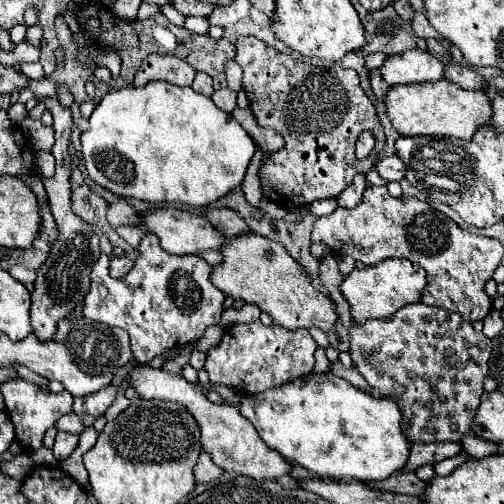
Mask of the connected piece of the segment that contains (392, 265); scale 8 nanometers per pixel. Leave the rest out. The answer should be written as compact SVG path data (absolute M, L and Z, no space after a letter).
M389 258L375 266L367 266L365 270L353 270L341 284L345 298L351 304L351 316L357 324L363 324L371 318L393 318L393 314L407 306L421 302L423 288L427 286L425 270L419 264L413 264L407 258Z

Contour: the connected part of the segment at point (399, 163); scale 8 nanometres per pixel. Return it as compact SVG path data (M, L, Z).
M389 156L377 164L377 172L385 182L401 182L405 178L405 164L399 156Z

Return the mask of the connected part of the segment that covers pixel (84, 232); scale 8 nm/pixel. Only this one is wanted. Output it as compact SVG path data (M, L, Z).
M47 98L45 106L53 114L53 120L55 120L53 122L53 128L55 128L53 156L57 160L57 170L55 170L53 178L49 178L49 180L43 178L43 184L45 184L45 190L47 190L47 196L51 202L51 210L55 216L59 236L51 244L51 252L49 252L47 260L37 270L35 290L31 294L31 324L33 324L33 332L37 336L41 336L41 340L51 340L57 330L57 322L83 302L83 298L91 286L91 270L93 270L97 258L101 256L101 250L99 250L99 236L93 232L91 224L83 222L71 208L71 182L69 182L69 176L71 176L69 138L71 138L71 128L73 128L71 110L63 108L55 98Z

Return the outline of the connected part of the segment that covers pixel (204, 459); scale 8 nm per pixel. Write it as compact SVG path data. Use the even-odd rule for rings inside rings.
M203 452L199 456L199 462L195 464L193 472L195 472L195 480L205 482L205 484L215 482L215 480L219 480L223 476L223 470L219 466L215 466L215 462L211 462L211 456L207 452Z

